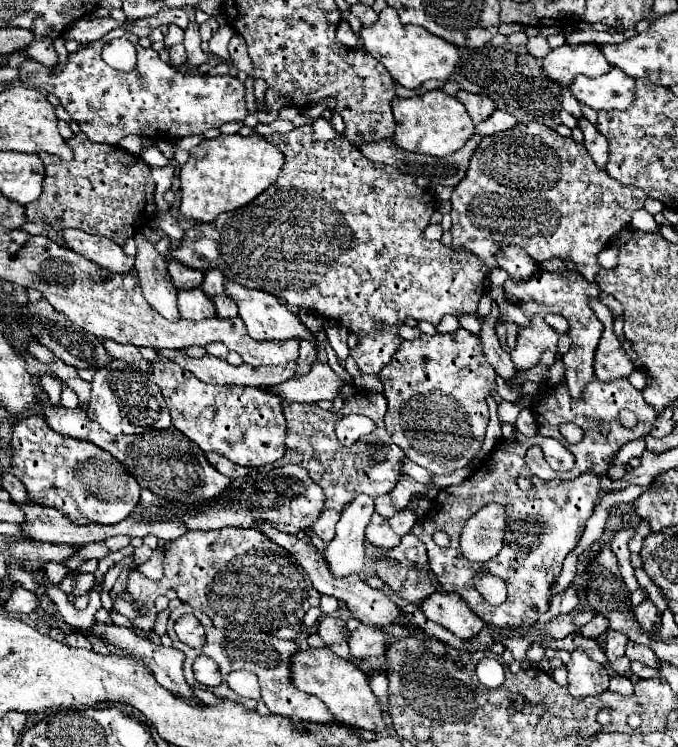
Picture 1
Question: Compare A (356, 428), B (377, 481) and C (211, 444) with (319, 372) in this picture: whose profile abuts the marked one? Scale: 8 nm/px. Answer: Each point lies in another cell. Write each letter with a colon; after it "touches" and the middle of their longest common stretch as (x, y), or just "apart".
A: apart
B: touches (300, 401)
C: touches (276, 393)

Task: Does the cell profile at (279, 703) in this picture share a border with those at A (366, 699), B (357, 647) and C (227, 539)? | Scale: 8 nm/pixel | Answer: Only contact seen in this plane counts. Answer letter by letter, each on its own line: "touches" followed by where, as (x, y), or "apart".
A: touches (309, 693)
B: apart
C: touches (223, 628)

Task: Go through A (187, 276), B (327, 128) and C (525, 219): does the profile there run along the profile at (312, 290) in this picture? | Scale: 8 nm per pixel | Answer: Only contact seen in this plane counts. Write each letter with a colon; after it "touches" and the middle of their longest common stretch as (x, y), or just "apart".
A: touches (189, 266)
B: touches (325, 139)
C: touches (473, 253)

